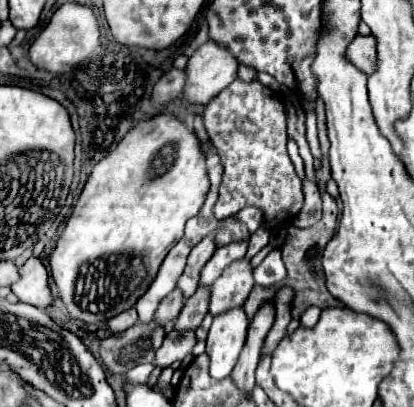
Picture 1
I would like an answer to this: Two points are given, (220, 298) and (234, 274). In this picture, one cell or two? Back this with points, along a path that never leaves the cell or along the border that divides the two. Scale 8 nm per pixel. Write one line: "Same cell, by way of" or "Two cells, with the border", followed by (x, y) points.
Same cell, by way of (229, 287)

